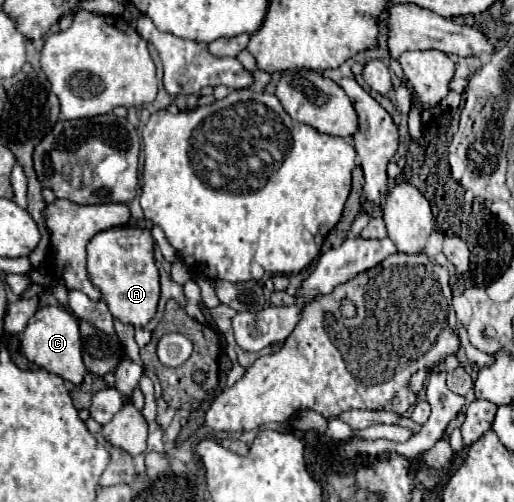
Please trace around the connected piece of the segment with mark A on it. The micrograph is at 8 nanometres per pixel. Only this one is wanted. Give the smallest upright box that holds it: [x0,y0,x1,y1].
[86,225,160,327]

